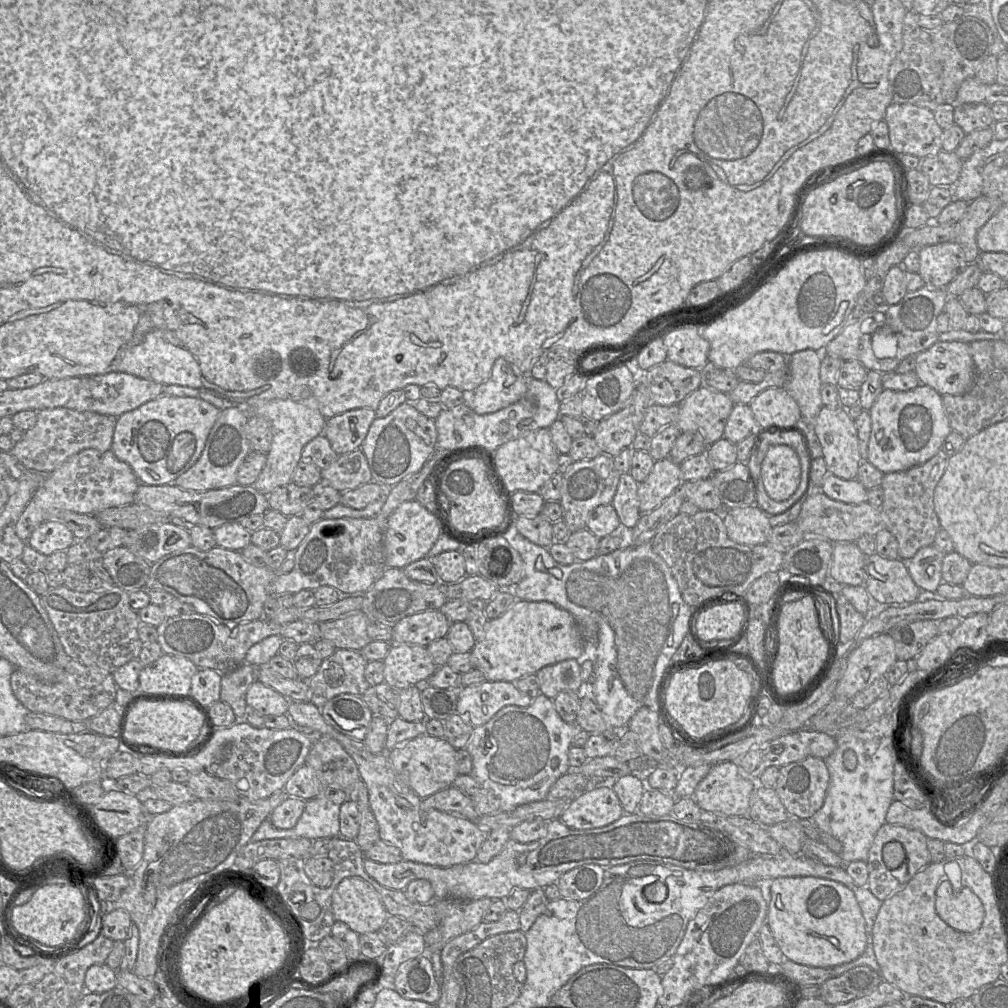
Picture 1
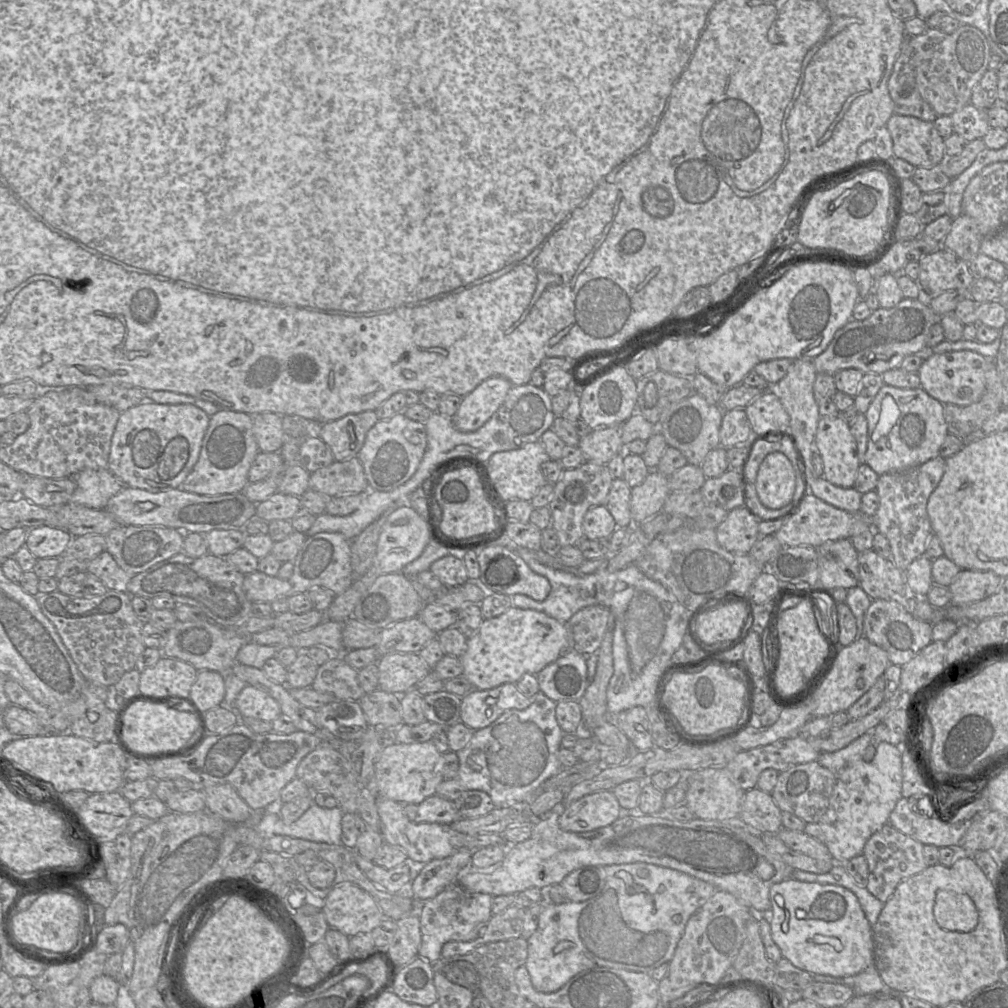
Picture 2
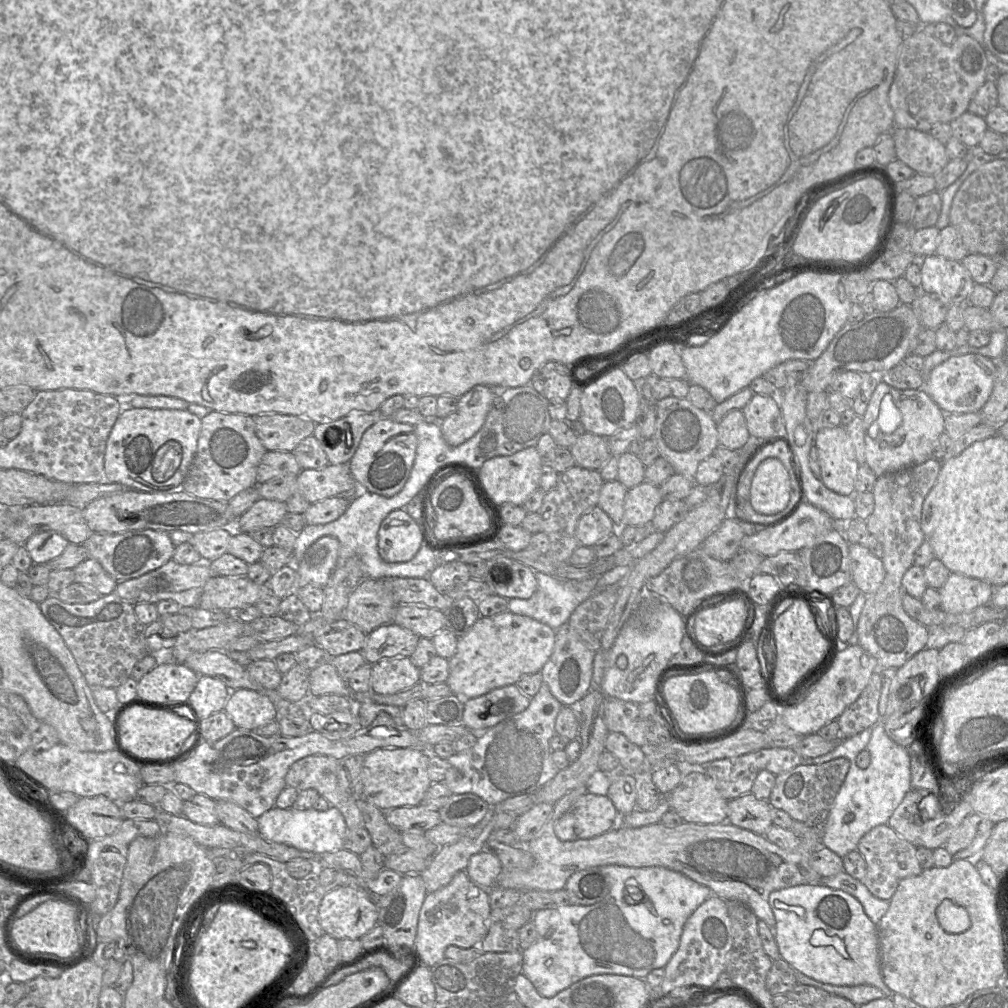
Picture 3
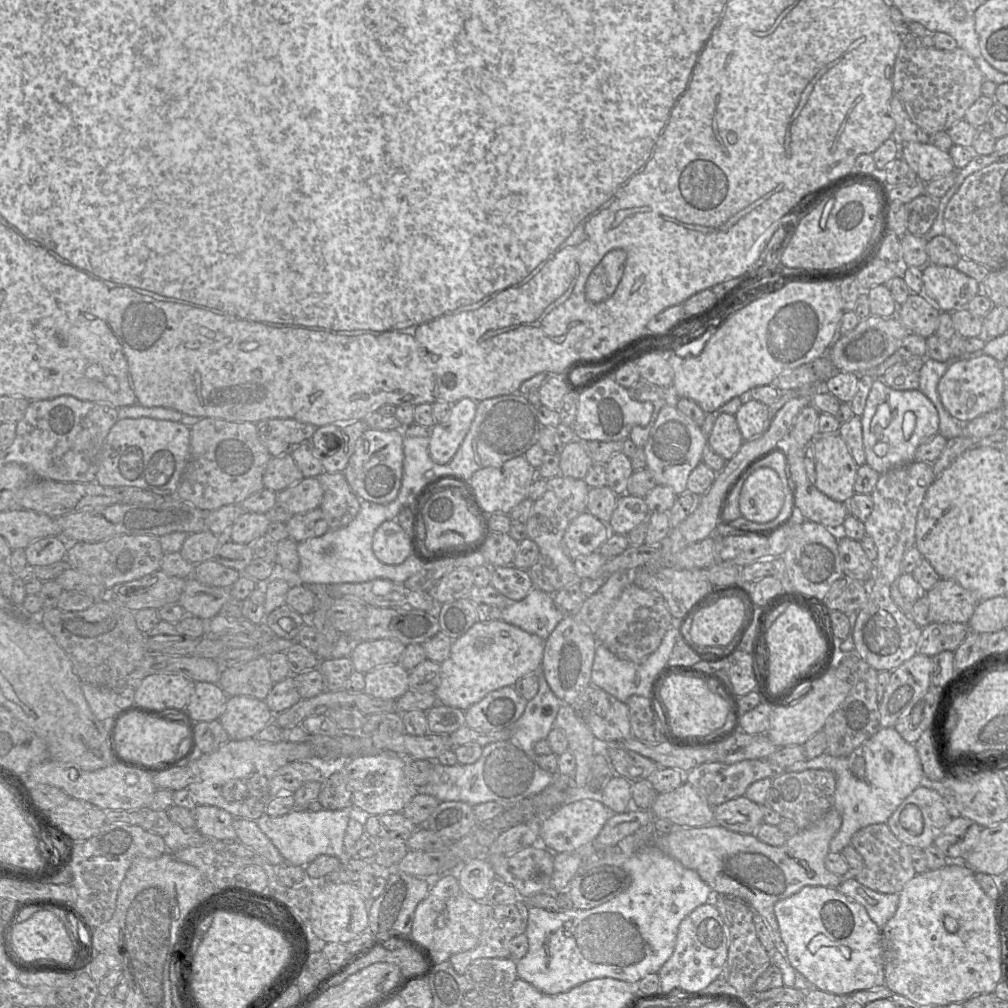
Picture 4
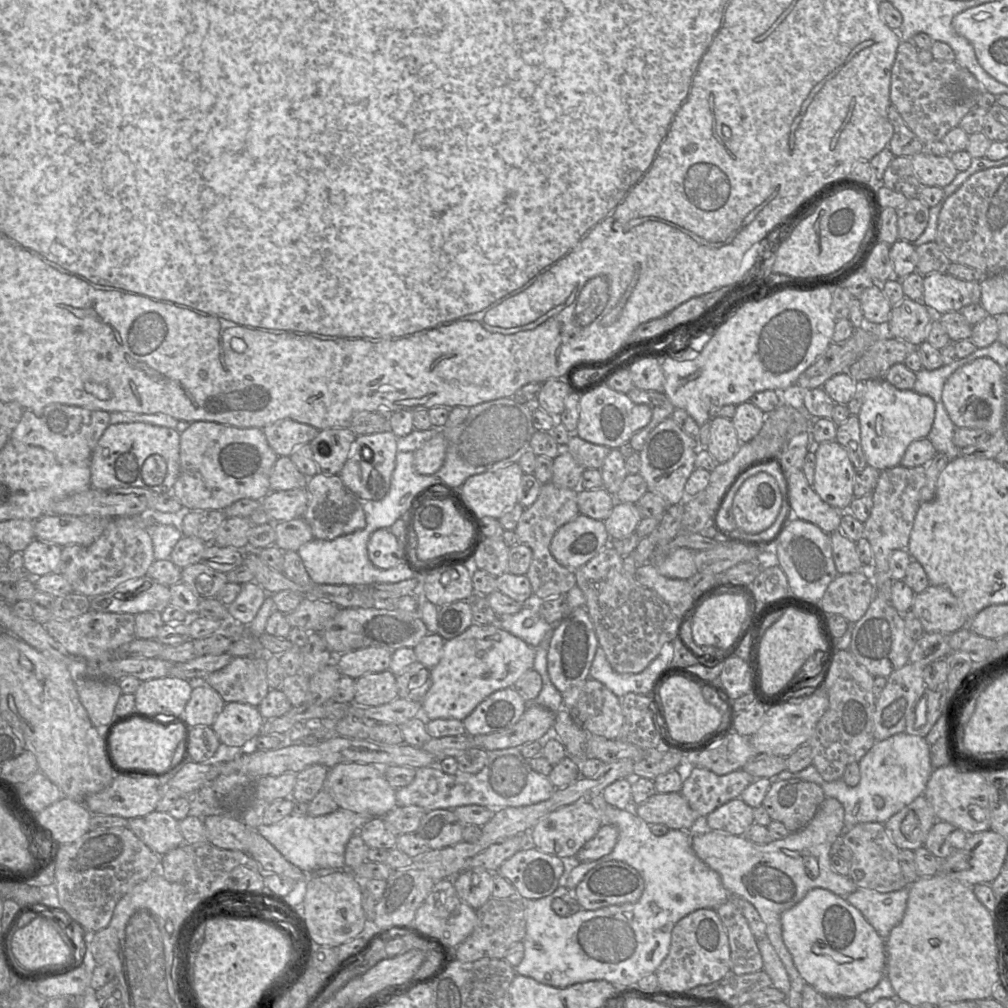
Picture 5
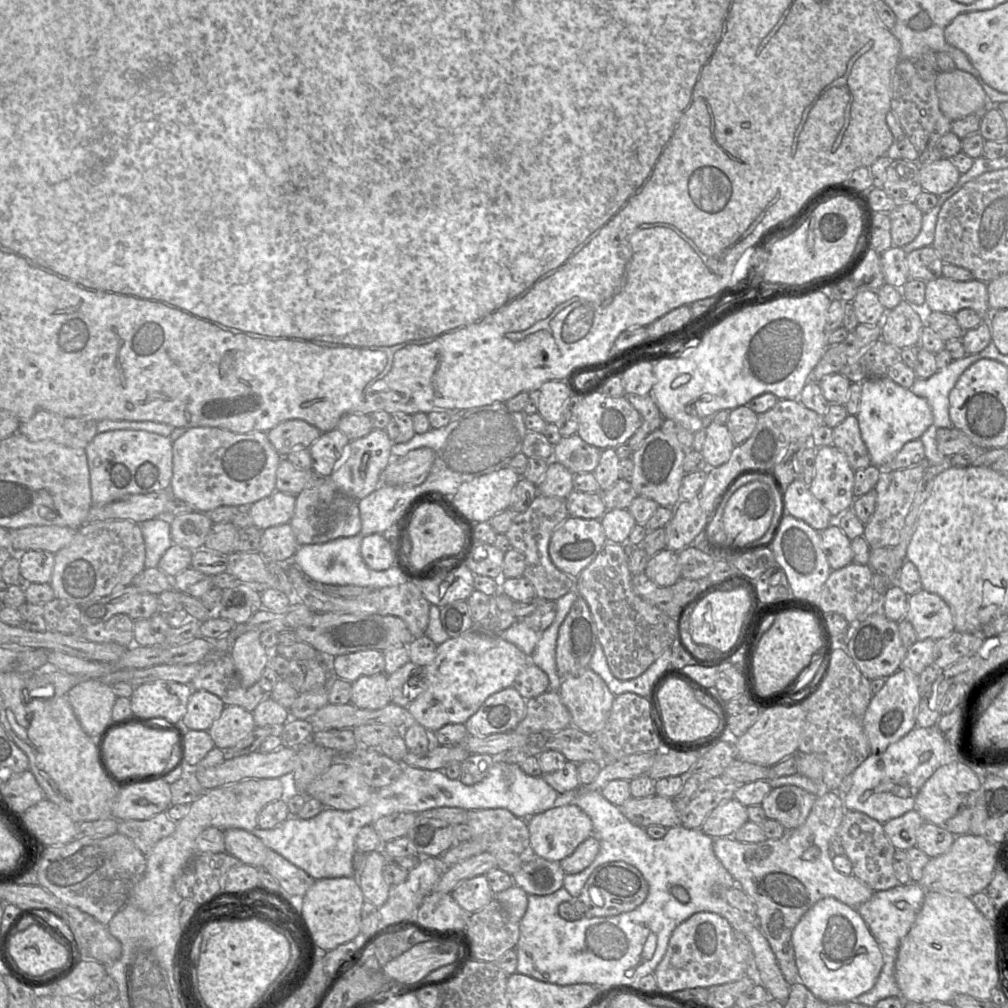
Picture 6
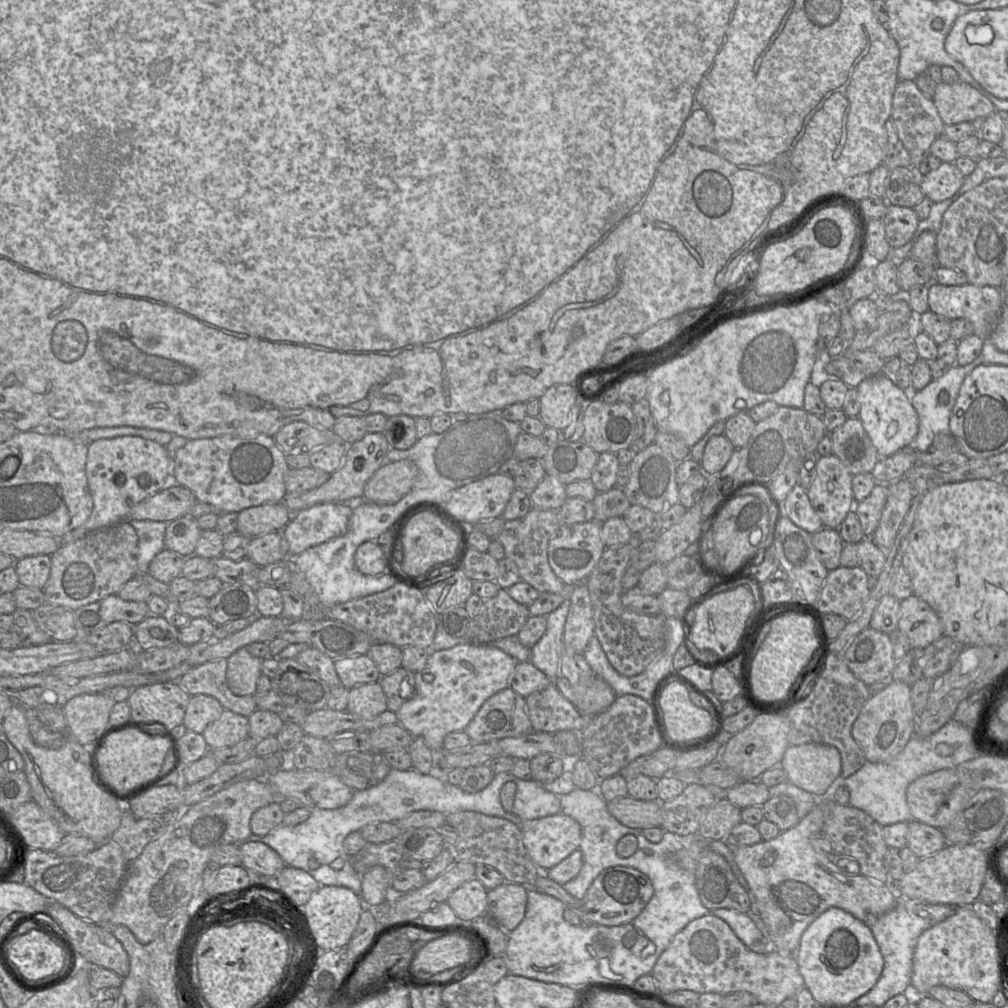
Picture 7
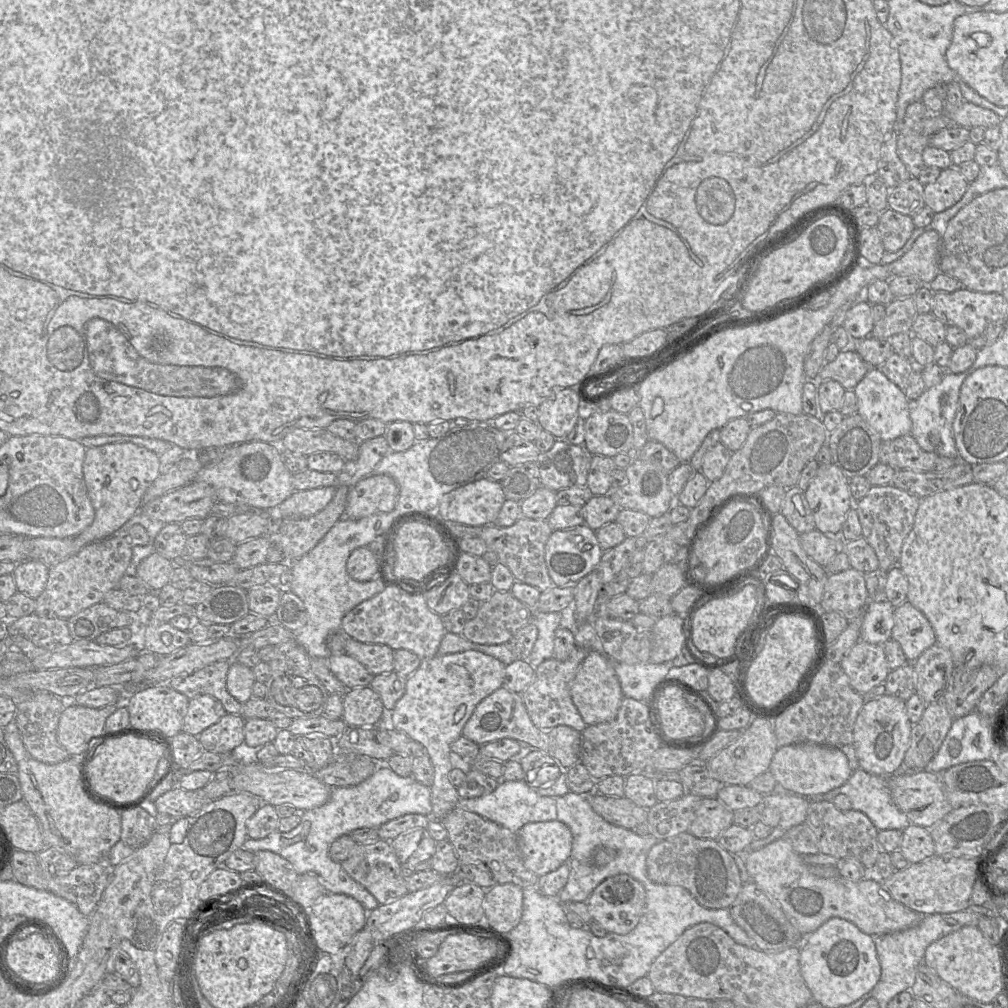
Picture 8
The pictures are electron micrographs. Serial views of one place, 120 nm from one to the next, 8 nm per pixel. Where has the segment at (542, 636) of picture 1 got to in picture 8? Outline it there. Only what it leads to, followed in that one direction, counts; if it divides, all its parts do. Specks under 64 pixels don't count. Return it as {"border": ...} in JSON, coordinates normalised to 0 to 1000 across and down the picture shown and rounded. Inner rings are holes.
{"border":[[[473,645],[432,650],[419,654],[416,663],[404,673],[403,686],[394,695],[388,706],[383,706],[383,719],[401,726],[410,734],[419,738],[431,762],[431,773],[428,783],[429,812],[438,813],[447,806],[456,793],[453,782],[445,775],[445,766],[449,763],[446,755],[448,737],[458,729],[458,723],[467,711],[472,700],[490,686],[499,682],[501,662],[497,656],[489,651]]]}

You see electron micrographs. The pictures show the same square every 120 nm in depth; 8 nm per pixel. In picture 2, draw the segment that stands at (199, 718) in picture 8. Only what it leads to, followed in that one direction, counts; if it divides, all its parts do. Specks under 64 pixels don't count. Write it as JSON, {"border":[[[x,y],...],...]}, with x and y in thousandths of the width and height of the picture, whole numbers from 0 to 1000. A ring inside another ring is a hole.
{"border":[[[196,666],[188,685],[188,692],[199,706],[218,700],[223,690],[222,669],[218,667]]]}

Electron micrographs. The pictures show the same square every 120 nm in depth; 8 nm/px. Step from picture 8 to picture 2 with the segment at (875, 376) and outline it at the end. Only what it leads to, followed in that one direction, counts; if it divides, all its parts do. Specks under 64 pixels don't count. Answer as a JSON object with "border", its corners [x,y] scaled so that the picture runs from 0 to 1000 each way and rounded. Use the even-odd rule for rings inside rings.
{"border":[[[877,381],[858,414],[861,420],[859,460],[871,472],[906,465],[931,452],[940,430],[937,402],[915,384],[890,385]]]}

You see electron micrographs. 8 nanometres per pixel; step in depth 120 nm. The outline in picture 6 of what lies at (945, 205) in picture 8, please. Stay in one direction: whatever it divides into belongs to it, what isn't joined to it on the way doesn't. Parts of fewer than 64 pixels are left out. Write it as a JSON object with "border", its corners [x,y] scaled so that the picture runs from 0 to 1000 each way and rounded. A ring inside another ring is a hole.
{"border":[[[937,156],[922,163],[913,164],[912,167],[915,188],[930,194],[944,188],[952,173],[943,159]]]}

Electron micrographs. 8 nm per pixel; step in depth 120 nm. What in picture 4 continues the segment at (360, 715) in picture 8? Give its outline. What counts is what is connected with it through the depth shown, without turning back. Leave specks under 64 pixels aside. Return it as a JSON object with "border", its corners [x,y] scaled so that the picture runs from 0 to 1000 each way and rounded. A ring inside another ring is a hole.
{"border":[[[397,658],[373,662],[361,670],[361,687],[369,691],[393,694],[406,685],[406,666]]]}

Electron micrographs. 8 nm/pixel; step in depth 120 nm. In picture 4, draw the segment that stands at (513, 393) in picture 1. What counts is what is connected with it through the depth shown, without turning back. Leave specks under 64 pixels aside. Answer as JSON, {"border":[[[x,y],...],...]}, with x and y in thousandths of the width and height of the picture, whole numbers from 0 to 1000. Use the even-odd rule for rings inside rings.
{"border":[[[466,395],[453,398],[443,416],[427,426],[426,451],[432,459],[442,460],[449,454],[466,426],[474,399]]]}

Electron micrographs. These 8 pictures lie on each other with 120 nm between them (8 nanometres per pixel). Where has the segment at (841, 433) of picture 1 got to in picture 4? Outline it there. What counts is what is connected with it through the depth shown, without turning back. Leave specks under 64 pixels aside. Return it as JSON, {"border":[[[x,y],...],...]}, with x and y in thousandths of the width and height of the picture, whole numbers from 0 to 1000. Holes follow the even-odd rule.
{"border":[[[816,430],[807,438],[809,483],[825,496],[840,499],[847,491],[851,461],[832,430]]]}

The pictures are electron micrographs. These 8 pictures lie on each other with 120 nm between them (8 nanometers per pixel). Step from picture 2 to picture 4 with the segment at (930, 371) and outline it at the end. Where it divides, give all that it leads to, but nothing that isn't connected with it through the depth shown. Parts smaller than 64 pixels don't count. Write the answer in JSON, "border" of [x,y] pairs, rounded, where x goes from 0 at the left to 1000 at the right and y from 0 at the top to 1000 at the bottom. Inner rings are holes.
{"border":[[[973,352],[953,357],[940,364],[933,375],[930,389],[936,404],[952,421],[993,404],[995,392],[994,363],[985,354]]]}

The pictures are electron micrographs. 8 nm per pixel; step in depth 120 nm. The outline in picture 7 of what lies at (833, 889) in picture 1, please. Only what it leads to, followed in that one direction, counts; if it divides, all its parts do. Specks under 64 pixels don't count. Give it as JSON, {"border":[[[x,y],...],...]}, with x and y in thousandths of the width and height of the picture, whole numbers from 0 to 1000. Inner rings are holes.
{"border":[[[830,900],[818,903],[799,922],[790,953],[799,979],[819,999],[839,999],[860,985],[869,976],[877,957],[862,918]]]}

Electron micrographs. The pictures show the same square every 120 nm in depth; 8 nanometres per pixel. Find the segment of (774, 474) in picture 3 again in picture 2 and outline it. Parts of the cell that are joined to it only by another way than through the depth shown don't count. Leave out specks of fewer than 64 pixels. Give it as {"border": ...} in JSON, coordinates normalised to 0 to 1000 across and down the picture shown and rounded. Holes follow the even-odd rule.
{"border":[[[776,448],[763,449],[756,457],[749,476],[755,500],[774,505],[784,500],[790,486],[790,472],[786,459]]]}

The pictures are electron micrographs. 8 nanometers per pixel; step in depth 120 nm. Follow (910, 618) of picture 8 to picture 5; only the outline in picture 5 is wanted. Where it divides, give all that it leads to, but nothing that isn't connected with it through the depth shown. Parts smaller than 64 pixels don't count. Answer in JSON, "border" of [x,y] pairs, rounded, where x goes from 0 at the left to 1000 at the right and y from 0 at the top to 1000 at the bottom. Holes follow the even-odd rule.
{"border":[[[922,580],[916,587],[908,589],[904,605],[913,615],[919,628],[946,628],[960,620],[960,614],[951,595],[935,581]]]}

